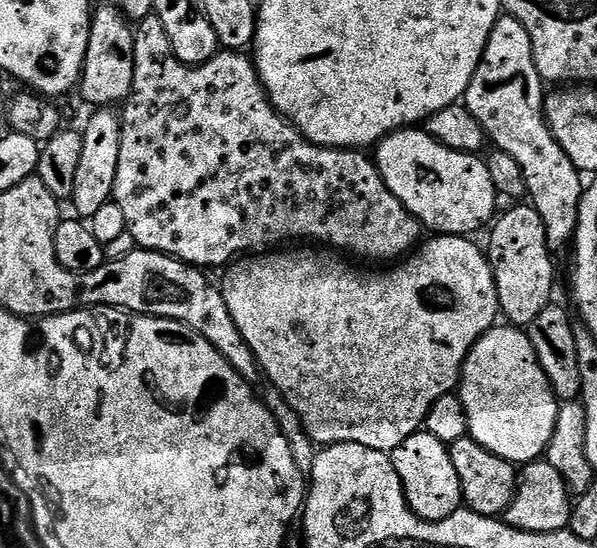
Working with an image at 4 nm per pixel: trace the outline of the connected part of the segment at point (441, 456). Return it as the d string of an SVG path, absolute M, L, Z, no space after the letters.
M426 431L410 435L410 439L393 449L390 456L394 471L398 471L398 479L402 479L404 498L422 520L444 521L462 508L462 483L458 479L458 471L454 471L451 448L434 439L434 435Z

